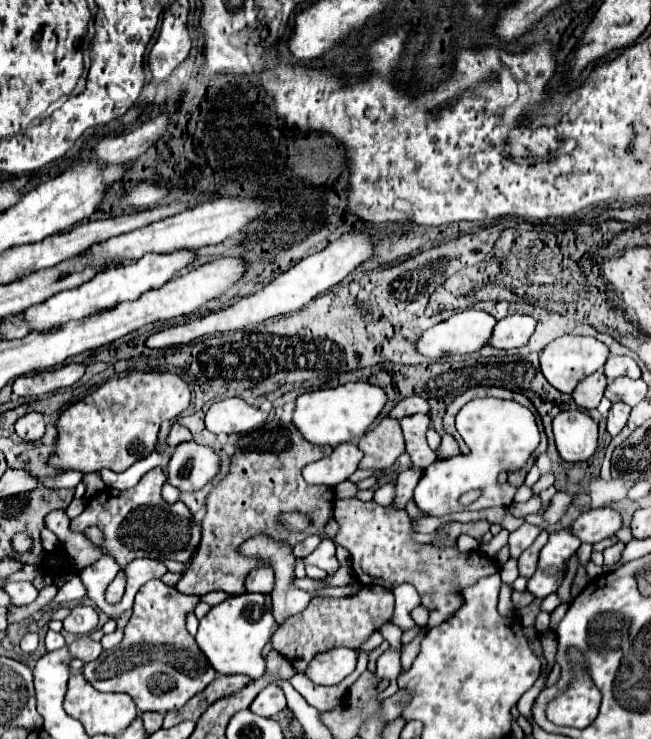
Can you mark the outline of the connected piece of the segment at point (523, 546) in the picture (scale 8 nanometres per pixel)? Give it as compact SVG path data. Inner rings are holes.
M523 524L521 528L517 528L511 536L509 536L509 546L511 546L511 554L513 558L519 558L523 550L527 550L535 538L541 534L541 526L533 526L533 524Z

